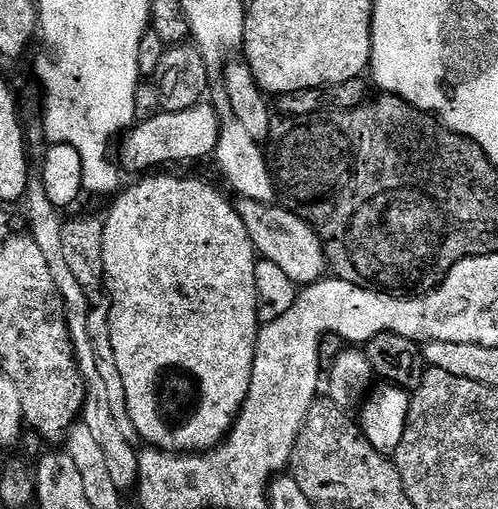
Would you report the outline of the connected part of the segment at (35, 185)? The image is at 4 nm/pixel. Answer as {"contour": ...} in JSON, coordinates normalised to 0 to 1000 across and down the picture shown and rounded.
{"contour":[[[62,348],[52,369],[50,405],[52,428],[60,434],[58,466],[68,468],[80,495],[88,495],[88,511],[96,515],[96,534],[104,534],[104,542],[112,550],[116,580],[124,583],[124,603],[133,615],[133,642],[141,654],[141,674],[149,678],[149,705],[157,711],[157,729],[173,756],[173,784],[165,796],[161,829],[177,837],[181,855],[187,855],[195,876],[203,878],[203,886],[209,888],[213,917],[219,917],[219,929],[233,959],[243,967],[267,965],[277,935],[279,890],[273,886],[271,870],[249,864],[239,837],[233,835],[233,823],[225,817],[221,796],[217,796],[209,747],[203,743],[201,731],[193,731],[199,690],[189,688],[189,672],[181,666],[181,593],[185,593],[185,585],[169,566],[161,566],[151,538],[137,528],[137,517],[120,481],[120,456],[129,428],[120,413],[106,405],[104,395],[96,393],[82,348]]]}

